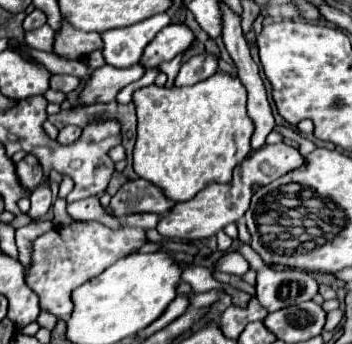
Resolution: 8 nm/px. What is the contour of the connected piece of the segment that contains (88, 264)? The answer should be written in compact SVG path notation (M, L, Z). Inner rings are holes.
M139 213L139 215L129 215L119 231L113 231L95 221L81 221L67 227L53 227L45 235L37 237L33 241L33 265L27 271L25 281L39 295L41 309L47 309L57 317L69 317L73 309L71 291L83 285L85 281L93 279L95 275L99 275L117 259L139 249L145 243L145 229L155 227L157 221L159 215Z

